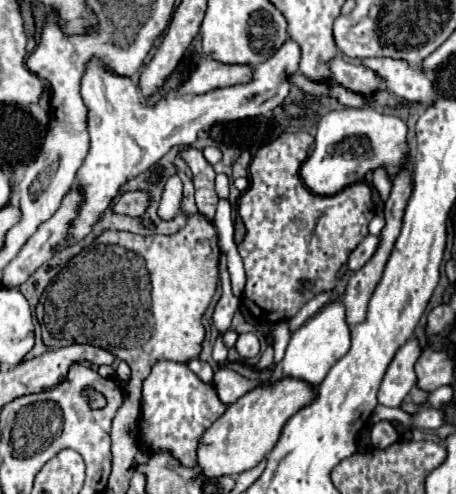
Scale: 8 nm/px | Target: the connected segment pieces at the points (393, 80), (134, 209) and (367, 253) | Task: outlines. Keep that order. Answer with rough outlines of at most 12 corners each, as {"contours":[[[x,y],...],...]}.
{"contours":[[[364,58],[408,104],[434,106],[434,80],[404,60]],[[124,192],[114,206],[118,214],[140,216],[148,194]],[[368,236],[348,260],[350,270],[360,268],[378,250],[380,238]]]}

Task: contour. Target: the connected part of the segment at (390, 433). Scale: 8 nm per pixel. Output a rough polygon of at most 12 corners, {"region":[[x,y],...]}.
{"region":[[386,420],[372,426],[372,444],[388,448],[396,430]]}

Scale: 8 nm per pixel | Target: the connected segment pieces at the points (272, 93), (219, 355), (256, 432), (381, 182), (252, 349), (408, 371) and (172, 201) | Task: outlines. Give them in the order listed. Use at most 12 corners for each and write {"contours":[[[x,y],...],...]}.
{"contours":[[[300,48],[252,80],[154,106],[128,76],[86,62],[90,152],[66,240],[84,240],[120,186],[220,122],[274,110]],[[218,333],[214,343],[214,358],[218,364],[226,362],[228,348],[223,334]],[[250,390],[202,434],[196,468],[236,476],[274,448],[312,392]],[[386,168],[372,172],[372,184],[382,200],[392,188]],[[240,334],[234,348],[240,358],[258,356],[260,342],[254,334]],[[410,338],[390,362],[378,402],[402,404],[416,384],[414,362],[422,348]],[[174,174],[164,184],[158,216],[172,220],[182,204],[182,180]]]}

